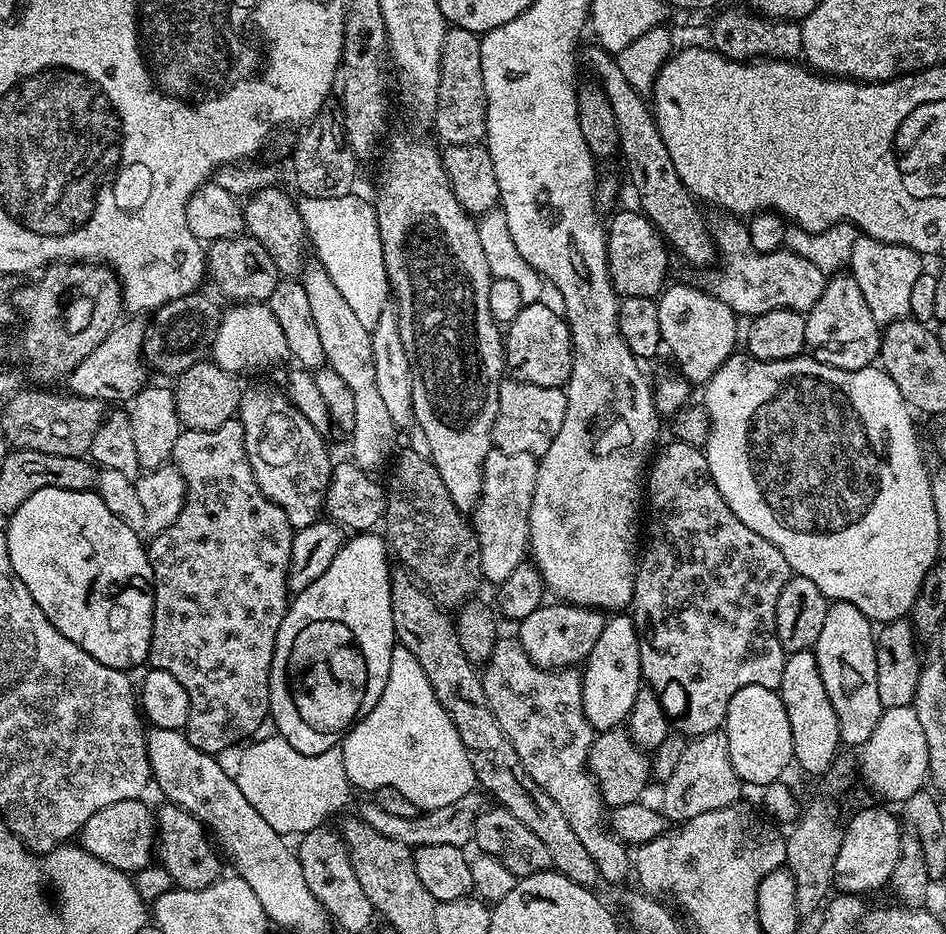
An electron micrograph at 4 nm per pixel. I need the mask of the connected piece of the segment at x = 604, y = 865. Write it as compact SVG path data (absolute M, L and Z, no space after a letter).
M497 639L492 656L488 663L483 665L480 672L482 690L486 690L486 702L490 702L490 710L494 718L498 718L498 726L502 726L502 734L510 738L510 746L514 746L514 754L518 754L518 762L558 802L562 814L566 814L566 822L578 834L578 842L586 846L590 858L594 858L594 866L600 872L603 881L616 882L624 879L634 868L634 860L630 855L629 845L618 839L611 830L606 827L606 805L598 786L592 780L592 774L588 771L588 755L594 739L594 729L586 718L586 710L582 710L582 682L583 675L575 667L553 670L540 668L522 650L519 639Z

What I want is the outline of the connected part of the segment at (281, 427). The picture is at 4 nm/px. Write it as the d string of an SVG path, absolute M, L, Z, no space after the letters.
M268 384L245 387L240 393L238 419L244 431L250 466L262 494L283 510L294 530L315 524L324 512L324 499L328 493L328 484L332 481L334 467L334 460L328 457L328 448L324 445L325 437L317 428L310 426L305 416L294 407L283 387L271 388Z

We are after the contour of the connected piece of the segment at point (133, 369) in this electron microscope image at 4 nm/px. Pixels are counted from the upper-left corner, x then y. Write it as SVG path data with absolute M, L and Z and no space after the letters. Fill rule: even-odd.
M128 318L117 324L115 330L106 334L90 354L66 378L67 391L74 396L84 396L87 400L131 401L133 396L140 393L145 387L144 371L144 337L146 335L145 321L140 318ZM132 319L132 320L128 320ZM128 320L128 321L127 321Z

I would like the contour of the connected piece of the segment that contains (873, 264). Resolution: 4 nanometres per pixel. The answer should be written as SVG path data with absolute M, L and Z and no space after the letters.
M857 235L850 261L850 274L855 277L862 289L862 296L874 314L877 326L887 326L896 320L903 320L910 313L910 294L914 291L914 282L926 264L921 253L901 244L888 244L872 236Z

